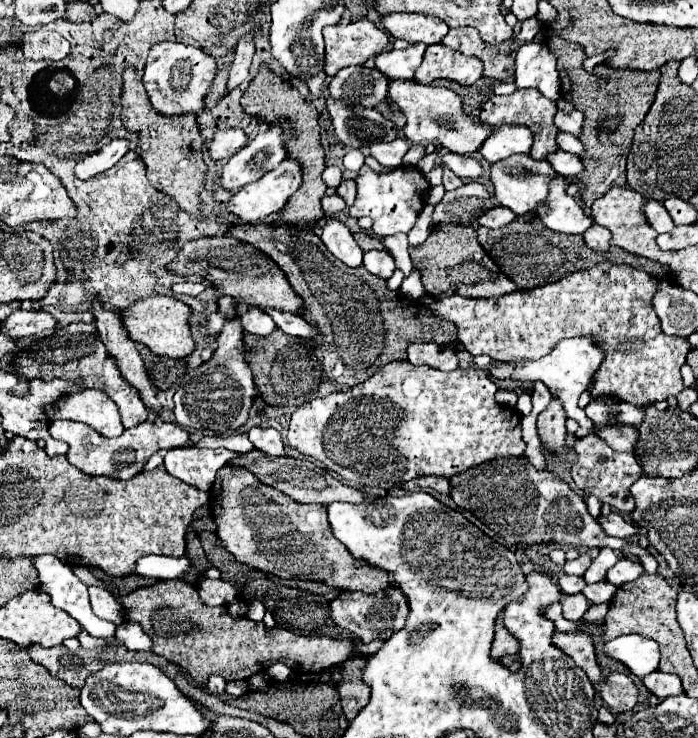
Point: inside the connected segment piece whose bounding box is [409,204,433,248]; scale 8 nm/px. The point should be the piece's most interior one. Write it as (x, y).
(419, 232)

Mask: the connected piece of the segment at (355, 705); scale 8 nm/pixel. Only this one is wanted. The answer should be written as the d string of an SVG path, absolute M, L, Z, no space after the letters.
M357 654L339 664L341 682L337 684L337 688L341 694L341 704L347 720L353 720L357 712L363 708L363 704L369 702L371 688L363 682L363 666L367 664L367 658L369 656Z

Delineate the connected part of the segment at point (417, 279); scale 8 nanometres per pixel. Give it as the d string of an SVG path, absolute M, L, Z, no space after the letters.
M413 268L411 274L403 280L401 284L401 292L413 300L419 300L423 304L427 302L435 302L433 296L427 296L427 292L423 290L423 282L421 282L421 274L419 274L419 268Z

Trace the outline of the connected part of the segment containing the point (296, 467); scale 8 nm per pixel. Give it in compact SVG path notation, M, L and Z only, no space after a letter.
M251 450L247 454L243 454L241 458L233 458L231 460L233 466L245 466L247 470L251 470L263 484L269 484L277 490L281 490L283 494L291 496L295 502L303 502L303 504L325 504L329 506L331 502L353 502L353 504L361 504L365 502L365 494L353 486L347 486L343 482L334 479L323 466L311 462L311 460L297 460L297 458L289 458L289 456L269 456L261 450Z

